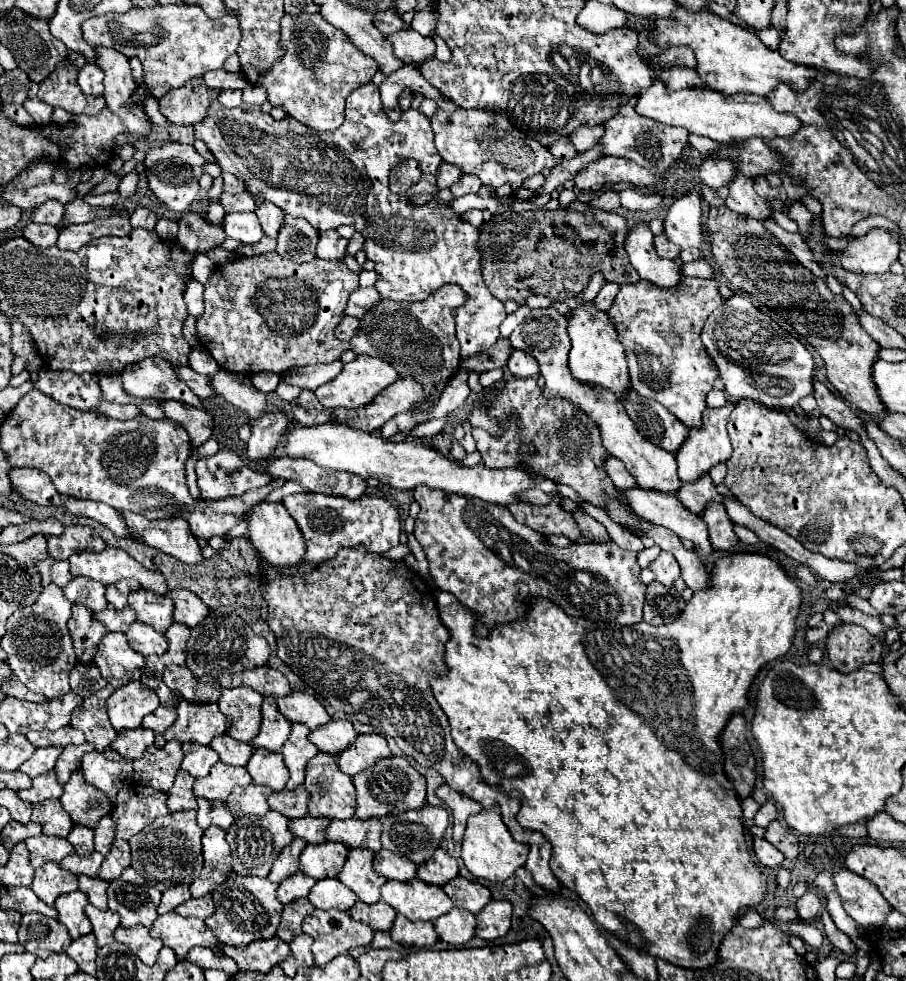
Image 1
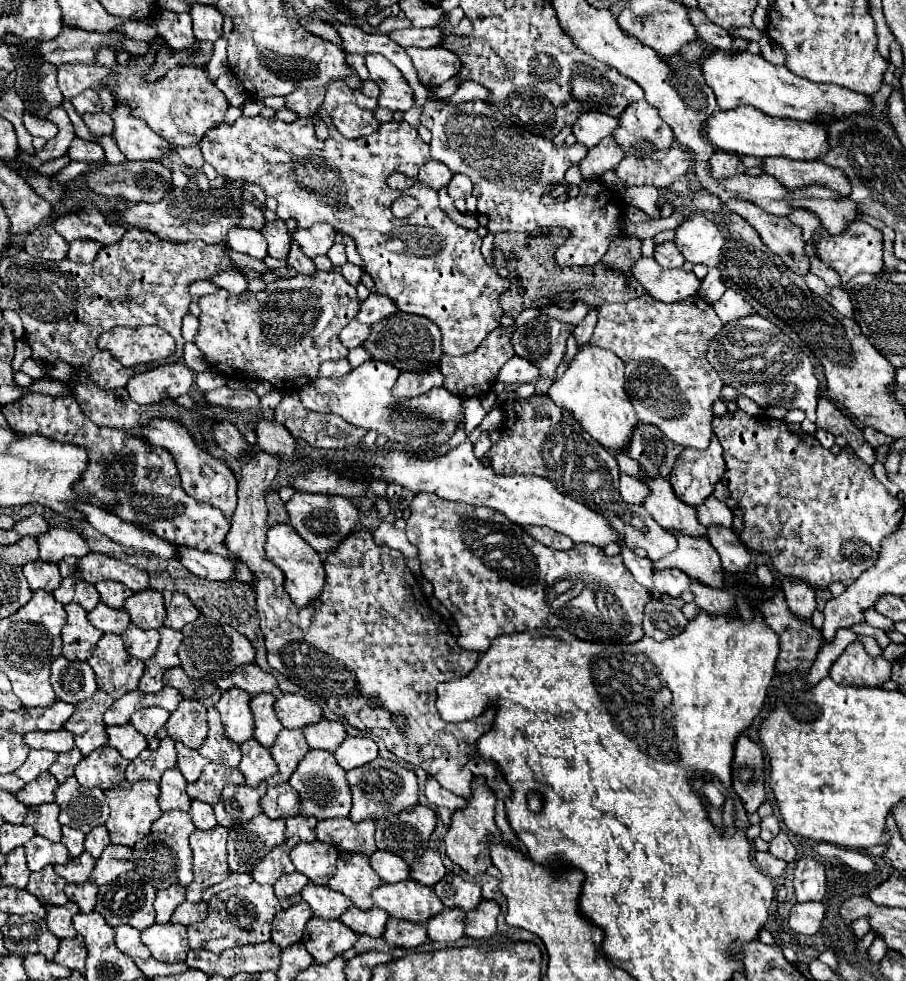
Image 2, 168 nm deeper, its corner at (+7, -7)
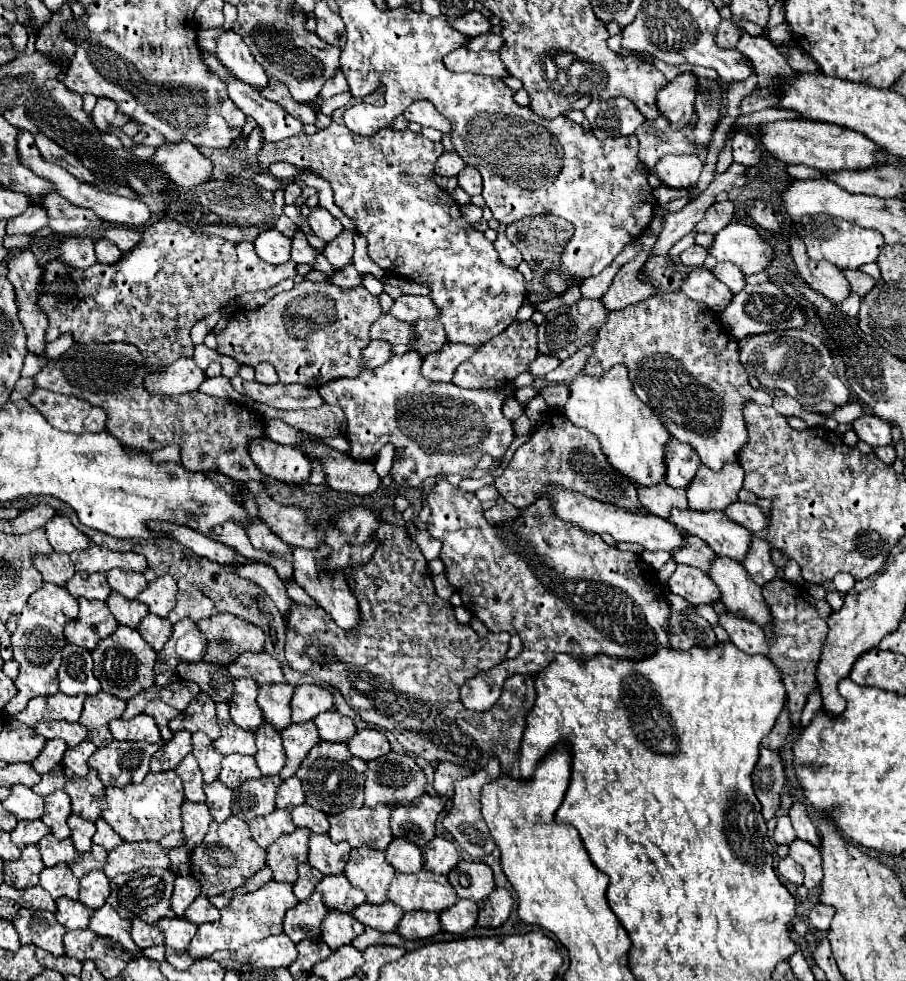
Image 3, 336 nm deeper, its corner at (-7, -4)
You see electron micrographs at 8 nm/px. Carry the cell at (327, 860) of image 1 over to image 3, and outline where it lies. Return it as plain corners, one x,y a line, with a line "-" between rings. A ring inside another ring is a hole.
311,834
309,864
323,874
339,874
345,870
351,848
347,842
333,842
327,834

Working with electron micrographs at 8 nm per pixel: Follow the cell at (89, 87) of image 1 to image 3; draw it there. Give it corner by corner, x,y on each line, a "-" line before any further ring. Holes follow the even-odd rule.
97,98
97,106
95,106
91,118
101,132
107,132
113,126
121,128
123,124
129,122
129,118
117,110
117,106
115,106
115,102
111,102
111,98

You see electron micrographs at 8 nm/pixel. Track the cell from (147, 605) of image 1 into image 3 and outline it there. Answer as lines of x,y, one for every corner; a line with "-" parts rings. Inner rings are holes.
161,576
149,582
149,586
137,596
137,600
147,604
151,614
167,618
167,614
175,608
175,594
177,594
177,580
173,576

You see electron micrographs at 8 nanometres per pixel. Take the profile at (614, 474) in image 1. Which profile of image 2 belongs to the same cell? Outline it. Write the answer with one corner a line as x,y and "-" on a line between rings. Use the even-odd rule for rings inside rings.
623,475
621,477
621,497
627,501
627,503
637,503
637,505
643,505
643,501
647,499
649,495
649,487
631,477
631,475

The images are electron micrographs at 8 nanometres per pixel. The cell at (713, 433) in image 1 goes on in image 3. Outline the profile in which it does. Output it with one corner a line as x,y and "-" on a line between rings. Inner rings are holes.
727,462
723,470
711,470
699,466
691,486
687,488
687,500
691,510
725,510
737,502
737,492
743,488
745,472
739,462

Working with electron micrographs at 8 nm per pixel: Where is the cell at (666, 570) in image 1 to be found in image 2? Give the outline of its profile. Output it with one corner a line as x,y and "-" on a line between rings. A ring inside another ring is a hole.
663,569
653,571
655,589
667,593
671,597
681,597
681,593
689,587
689,577
681,569

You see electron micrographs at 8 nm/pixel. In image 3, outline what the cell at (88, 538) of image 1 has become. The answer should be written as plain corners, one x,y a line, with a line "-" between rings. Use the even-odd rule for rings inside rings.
65,516
51,518
51,522
47,522
45,528
47,528
47,540
55,552
71,554
75,550
87,550
91,544
91,540
81,530
77,530

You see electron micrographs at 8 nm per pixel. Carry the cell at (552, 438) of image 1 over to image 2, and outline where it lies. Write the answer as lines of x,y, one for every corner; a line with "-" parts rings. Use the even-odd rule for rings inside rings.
509,393
503,401
503,411
503,435
487,453
495,473
525,473
553,481
553,485
557,485
557,489
561,489
561,493
567,497
581,501
589,505
589,509
597,509
597,513
609,517
609,523
625,533
625,547
643,547
651,561
657,561
677,549
677,537
661,529
645,507
629,505
621,499
621,475
615,457
601,449
601,445
597,445
597,441
593,441
593,437
589,437
589,433
585,433
585,429
581,429
573,417
569,417
569,413
561,413
561,409
557,409
547,395
521,399
515,393

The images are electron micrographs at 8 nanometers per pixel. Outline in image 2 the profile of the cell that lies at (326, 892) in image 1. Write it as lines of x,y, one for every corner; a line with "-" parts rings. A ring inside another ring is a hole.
307,883
301,891
301,897
311,905
313,915
325,919
337,919
347,907
351,907
351,901
345,895
329,889
327,885

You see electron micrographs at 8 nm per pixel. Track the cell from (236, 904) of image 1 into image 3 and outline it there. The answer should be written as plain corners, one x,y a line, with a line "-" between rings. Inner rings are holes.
267,882
259,890
251,894
235,894
233,900
221,908
221,918
217,922
205,922
199,926
197,934
189,944
191,958
205,958
211,956
215,950
237,950
253,940
263,940
273,934
283,932
283,918
289,908
293,908
299,900
293,894
293,884
285,882

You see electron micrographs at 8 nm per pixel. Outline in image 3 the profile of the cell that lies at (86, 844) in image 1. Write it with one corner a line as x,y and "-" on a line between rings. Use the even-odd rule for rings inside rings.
69,816
67,820
69,828
71,828
71,838
73,838
73,844
75,848
83,854
87,850
91,850
91,844
93,844
93,834
95,834
95,824
89,822
89,820
83,820
79,816

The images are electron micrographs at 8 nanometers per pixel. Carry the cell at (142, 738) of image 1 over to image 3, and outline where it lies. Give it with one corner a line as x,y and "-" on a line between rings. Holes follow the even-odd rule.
139,714
131,720
111,720
109,730
115,740
135,740
147,744
159,744
161,734
155,726
155,720
147,714

